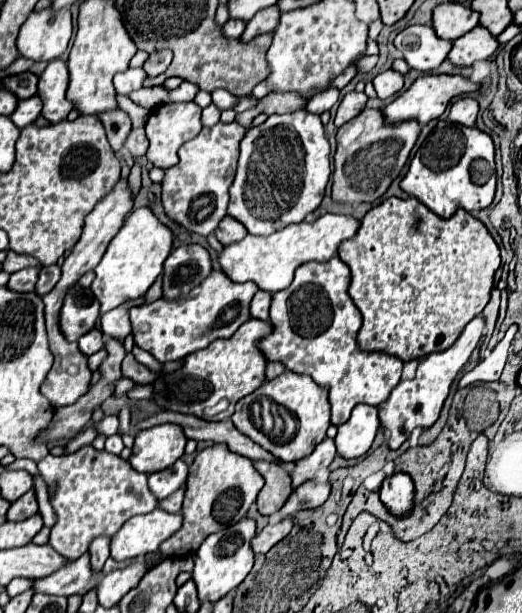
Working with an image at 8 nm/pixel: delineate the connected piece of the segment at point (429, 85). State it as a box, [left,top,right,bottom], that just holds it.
[385,75,481,125]

